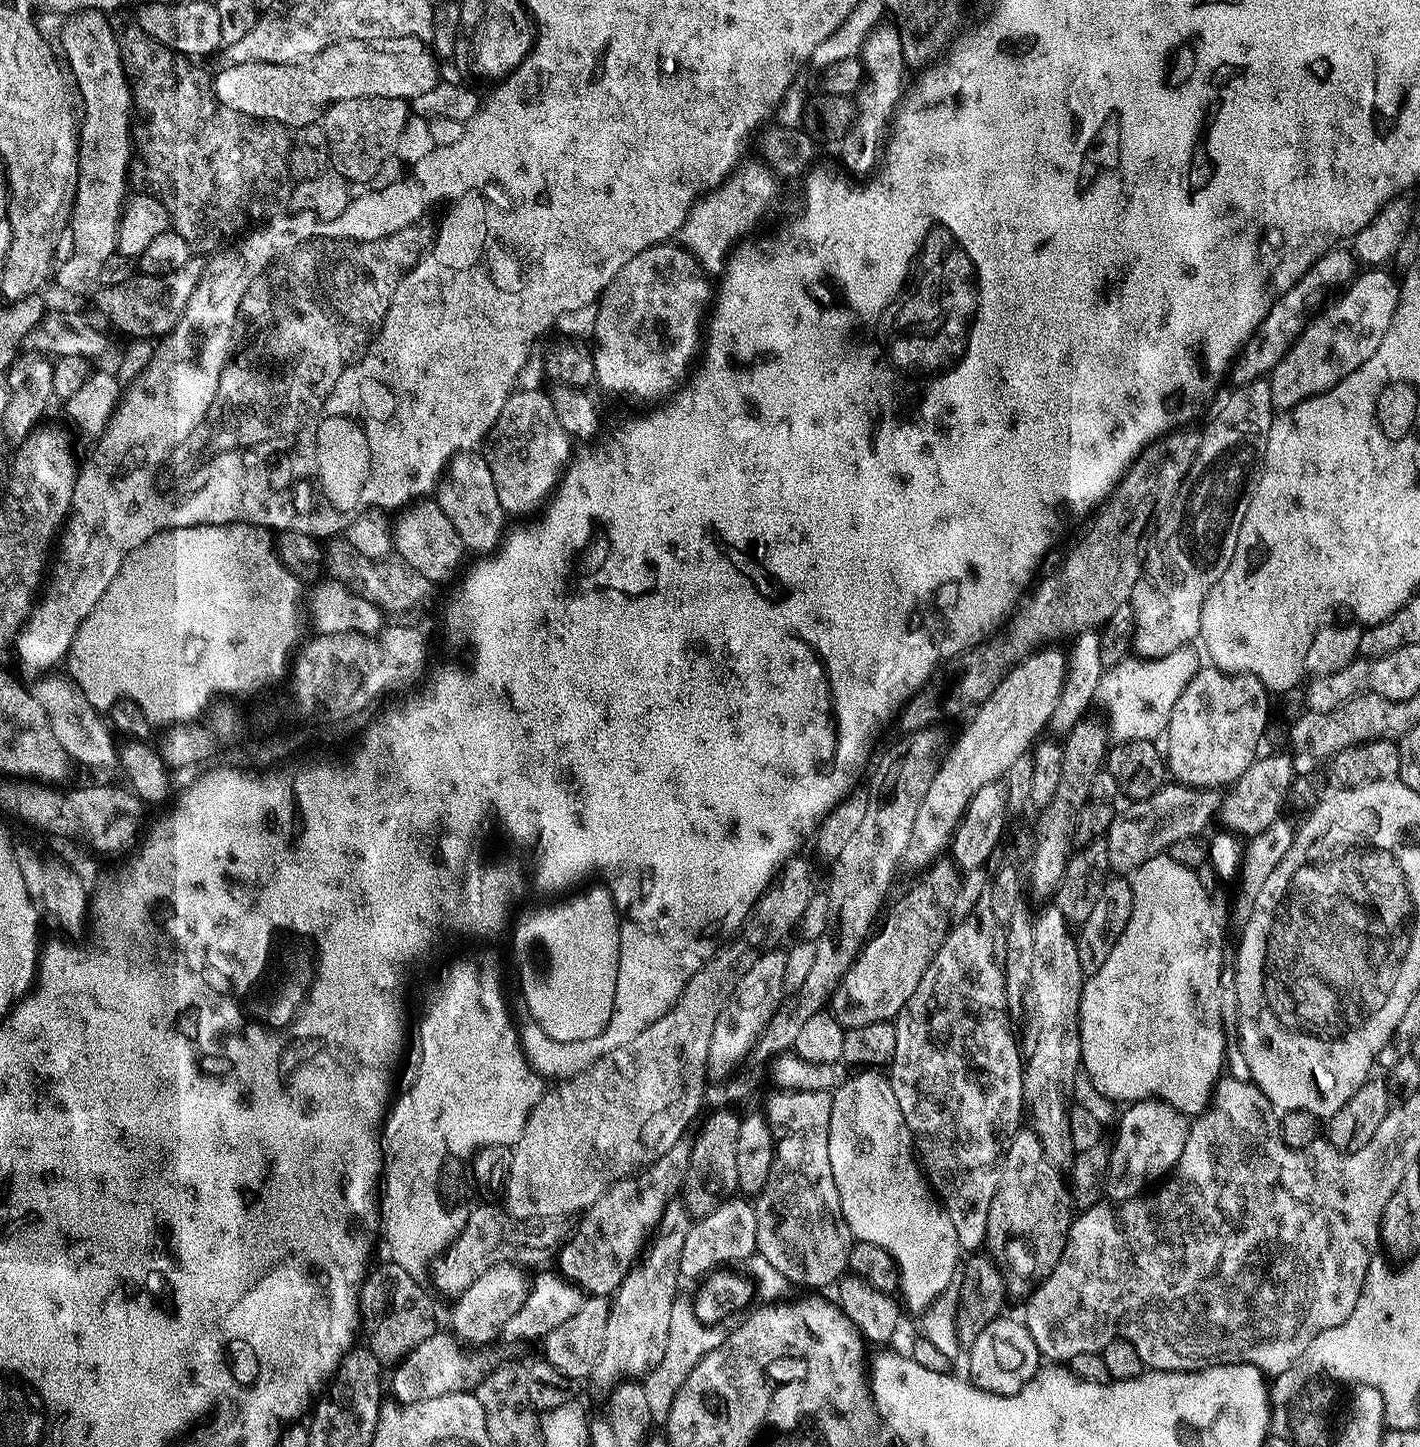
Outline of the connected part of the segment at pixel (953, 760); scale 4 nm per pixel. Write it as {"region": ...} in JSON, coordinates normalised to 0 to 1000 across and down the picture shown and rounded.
{"region":[[[733,447],[727,449],[718,457],[712,460],[707,468],[703,471],[703,474],[694,484],[690,484],[685,498],[680,502],[670,518],[669,522],[663,525],[660,530],[658,538],[655,540],[655,546],[652,546],[652,551],[649,551],[649,557],[646,557],[646,565],[644,565],[644,589],[650,596],[656,596],[663,591],[662,589],[668,585],[670,579],[673,576],[673,572],[676,570],[676,566],[679,565],[680,557],[686,549],[692,546],[692,543],[697,543],[702,541],[711,532],[711,529],[720,522],[725,522],[725,518],[730,513],[732,507],[735,503],[739,500],[742,488],[745,488],[745,482],[748,480],[749,470],[752,468],[752,454],[749,451],[746,451],[744,448]]]}

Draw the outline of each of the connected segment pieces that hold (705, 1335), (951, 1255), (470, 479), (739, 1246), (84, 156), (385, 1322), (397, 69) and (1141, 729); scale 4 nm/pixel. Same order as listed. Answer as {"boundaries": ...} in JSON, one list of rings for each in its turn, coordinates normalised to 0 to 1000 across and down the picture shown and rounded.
{"boundaries":[[[[482,894],[478,895],[472,905],[471,925],[469,927],[467,938],[461,946],[458,946],[453,953],[453,960],[455,969],[457,970],[460,982],[463,984],[468,983],[472,977],[472,972],[474,970],[477,961],[485,952],[487,946],[493,942],[501,933],[508,930],[511,920],[506,916],[499,916],[490,910],[488,898]]],[[[608,739],[603,744],[598,744],[587,754],[583,791],[587,820],[601,855],[606,860],[618,861],[628,869],[632,880],[632,893],[637,895],[636,903],[644,908],[650,907],[674,884],[677,863],[675,852],[663,835],[644,798],[642,782],[638,778],[635,765],[630,758],[628,748],[623,743],[617,739]]],[[[328,312],[318,319],[308,336],[308,348],[314,358],[320,361],[320,366],[323,366],[327,379],[332,381],[333,379],[335,381],[341,381],[338,383],[346,383],[350,381],[356,370],[356,355],[354,347],[351,347],[351,339],[348,336],[348,330],[343,317],[340,314],[332,314],[335,314]]],[[[524,828],[508,831],[506,836],[492,841],[483,853],[483,858],[480,858],[479,867],[479,881],[482,885],[490,886],[511,875],[518,875],[515,874],[520,873],[520,871],[521,873],[526,872],[528,869],[533,867],[533,856],[534,845],[532,834]]],[[[66,7],[55,8],[49,12],[48,17],[42,22],[42,30],[45,32],[44,41],[46,44],[48,41],[50,55],[51,53],[54,55],[56,66],[59,68],[59,83],[58,80],[55,86],[51,175],[45,180],[42,180],[38,188],[38,196],[39,194],[44,201],[56,205],[58,202],[64,202],[68,198],[72,181],[83,173],[82,168],[85,151],[91,135],[90,113],[94,111],[94,73],[93,61],[85,39],[85,28],[82,23],[79,23],[76,17],[77,12]]],[[[275,872],[264,876],[265,874],[257,881],[254,889],[255,921],[262,923],[261,931],[268,943],[276,944],[300,925],[308,923],[307,909],[304,907],[304,900],[294,883],[286,880],[283,875]]],[[[294,26],[242,28],[227,35],[225,39],[208,44],[185,44],[185,43],[161,44],[154,48],[156,50],[153,51],[152,56],[148,58],[148,61],[154,74],[165,76],[178,84],[199,86],[204,90],[208,90],[216,86],[223,85],[227,78],[234,72],[246,68],[283,68],[289,70],[292,68],[294,68],[294,65],[300,65],[300,62],[306,62],[306,59],[308,57],[307,44],[308,41],[304,32]]],[[[835,446],[820,453],[795,455],[780,462],[775,470],[774,480],[782,488],[782,506],[789,511],[816,512],[820,508],[823,497],[832,476],[837,473],[840,464],[846,461],[842,447]]]]}

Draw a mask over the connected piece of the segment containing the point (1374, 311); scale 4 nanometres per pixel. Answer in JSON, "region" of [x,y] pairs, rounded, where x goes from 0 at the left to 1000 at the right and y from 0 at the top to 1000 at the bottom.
{"region":[[[977,187],[958,187],[943,202],[944,205],[942,207],[936,207],[922,220],[903,250],[900,250],[892,261],[896,283],[911,282],[920,275],[937,270],[945,264],[948,258],[954,258],[954,256],[956,256],[956,253],[970,242],[973,234],[976,234],[976,228],[979,228],[986,205],[984,191],[975,187]]]}

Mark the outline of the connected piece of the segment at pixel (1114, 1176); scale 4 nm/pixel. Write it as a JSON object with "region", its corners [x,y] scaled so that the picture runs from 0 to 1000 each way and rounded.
{"region":[[[801,760],[792,766],[794,766],[788,769],[785,777],[786,789],[782,791],[777,818],[777,826],[785,831],[799,829],[811,815],[816,816],[820,812],[820,804],[825,805],[827,800],[834,797],[838,779],[837,772],[819,763],[818,760]]]}

